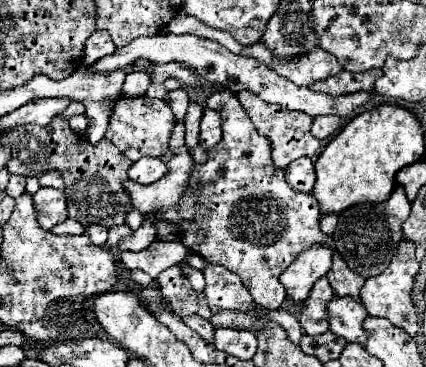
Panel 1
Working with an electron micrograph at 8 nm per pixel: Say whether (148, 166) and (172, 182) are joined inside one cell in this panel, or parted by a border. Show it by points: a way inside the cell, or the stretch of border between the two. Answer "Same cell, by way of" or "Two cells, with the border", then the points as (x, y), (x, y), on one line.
Two cells, with the border (129, 180), (131, 180), (132, 182), (137, 182), (145, 185), (156, 183), (157, 181), (159, 181), (159, 179), (162, 179), (167, 174), (167, 163)

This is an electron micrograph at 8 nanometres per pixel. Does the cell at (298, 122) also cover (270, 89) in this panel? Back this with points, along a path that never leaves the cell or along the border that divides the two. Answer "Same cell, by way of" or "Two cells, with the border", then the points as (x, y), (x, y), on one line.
Two cells, with the border (236, 94), (249, 90), (259, 95), (261, 99), (264, 99), (265, 103), (280, 105), (289, 110), (300, 111), (315, 117)

